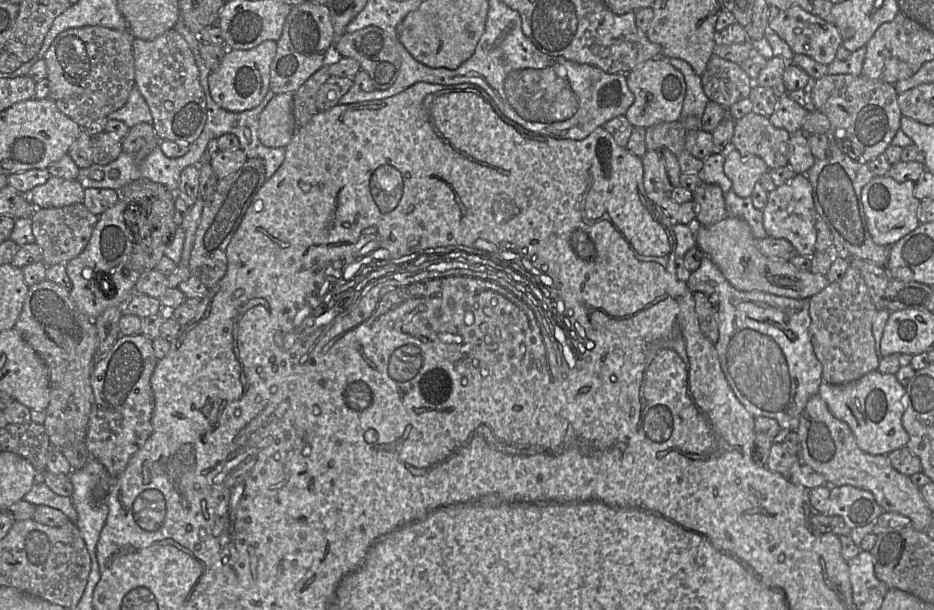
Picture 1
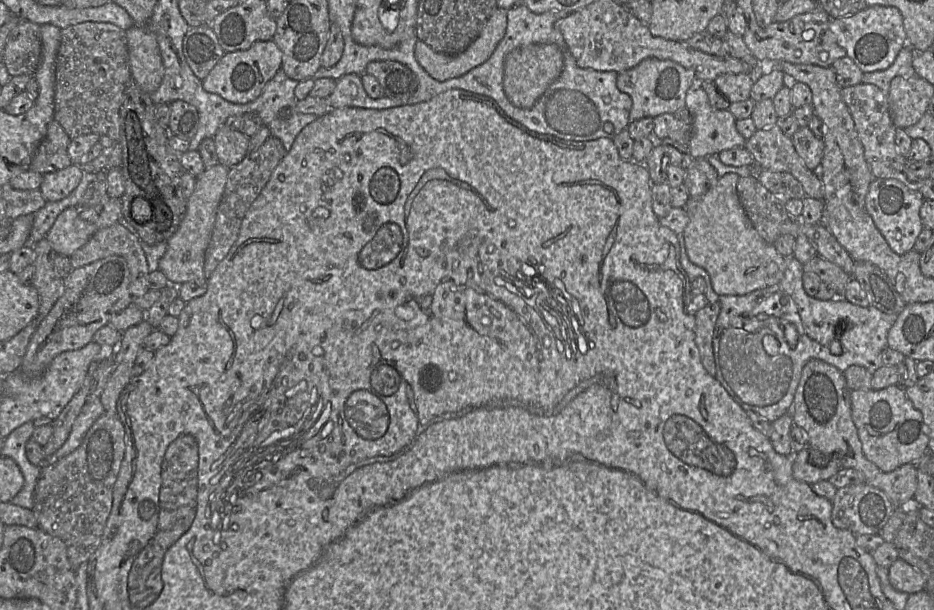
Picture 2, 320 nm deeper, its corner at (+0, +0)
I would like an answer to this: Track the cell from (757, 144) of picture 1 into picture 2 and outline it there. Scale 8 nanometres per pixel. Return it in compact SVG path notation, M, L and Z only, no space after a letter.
M778 124L756 130L746 140L744 148L750 152L759 168L790 173L802 184L806 197L823 201L821 179L805 166L792 138L786 136Z

